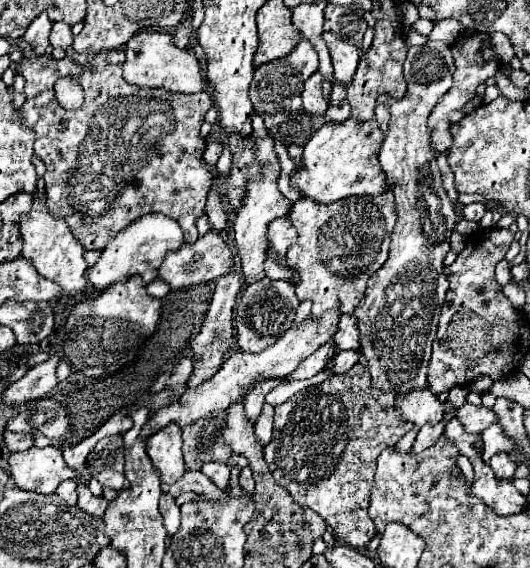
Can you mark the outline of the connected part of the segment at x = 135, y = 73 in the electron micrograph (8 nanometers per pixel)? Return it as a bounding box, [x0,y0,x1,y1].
[124,30,208,92]

